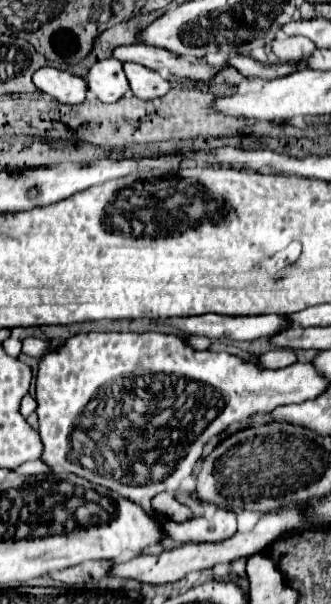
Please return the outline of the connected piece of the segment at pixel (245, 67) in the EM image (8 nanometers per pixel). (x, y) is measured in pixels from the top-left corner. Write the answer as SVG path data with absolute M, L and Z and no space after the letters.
M240 55L232 57L232 59L230 59L230 65L236 67L236 69L238 69L242 75L246 75L246 77L262 77L262 79L282 77L282 75L288 75L290 71L298 71L298 69L304 67L304 65L286 65L286 63L282 63L278 69L266 69L266 67L262 67L260 63L256 63L256 61L248 59L248 57L240 57Z

